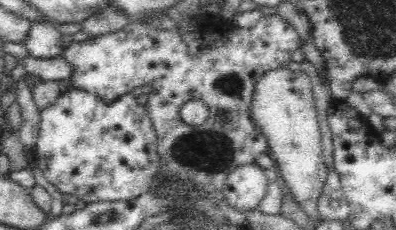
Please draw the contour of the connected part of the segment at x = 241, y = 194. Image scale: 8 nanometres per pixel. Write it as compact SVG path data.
M254 163L234 168L228 173L221 190L221 198L236 212L254 210L266 196L268 182L264 170Z

